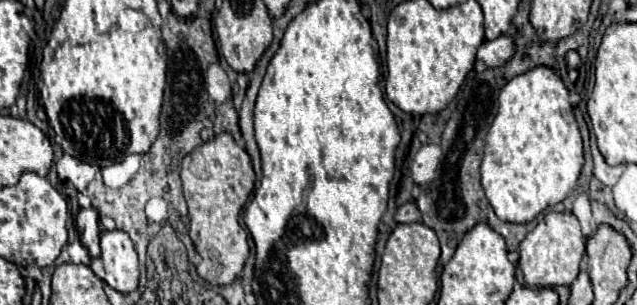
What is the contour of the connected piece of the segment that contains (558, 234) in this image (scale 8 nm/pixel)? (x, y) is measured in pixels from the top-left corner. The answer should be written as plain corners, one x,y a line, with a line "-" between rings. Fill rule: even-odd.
551,211
521,241
519,267
523,271
527,285
535,285
535,287
571,285
579,275
579,263
583,259
583,253
585,253
585,237
581,233
577,217
573,213

